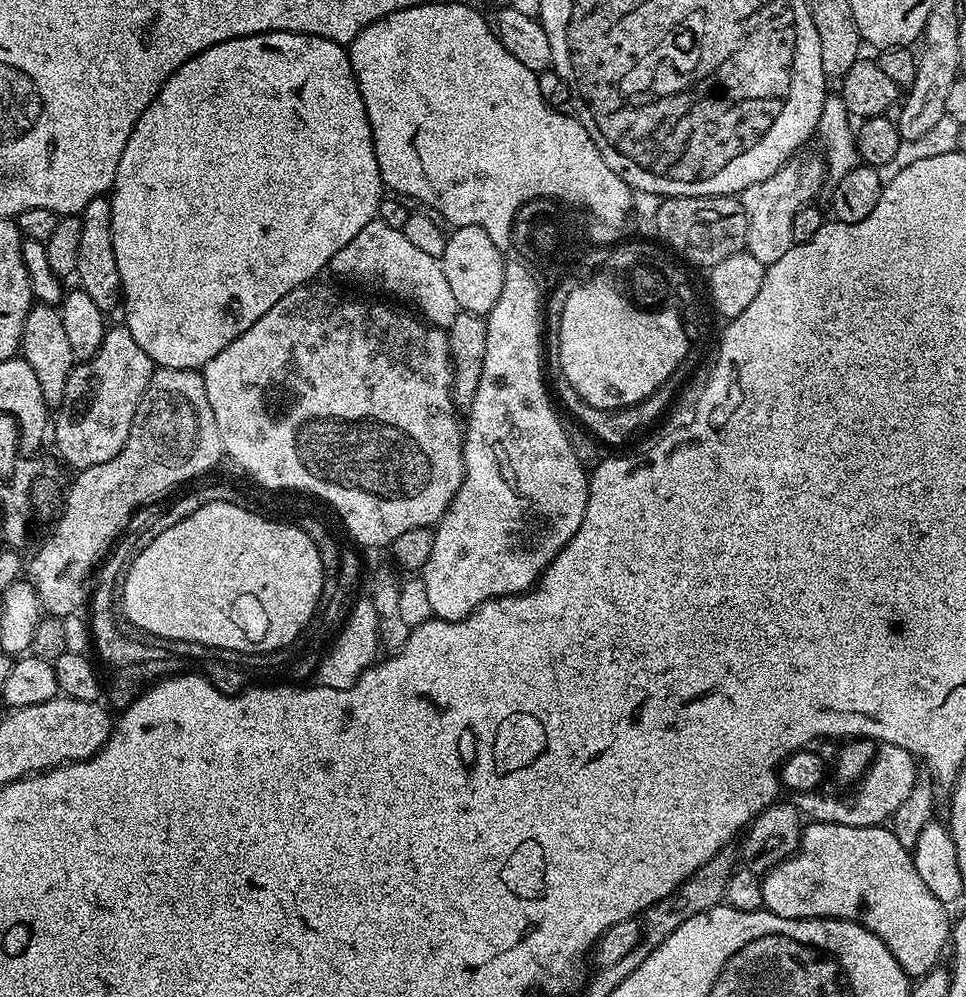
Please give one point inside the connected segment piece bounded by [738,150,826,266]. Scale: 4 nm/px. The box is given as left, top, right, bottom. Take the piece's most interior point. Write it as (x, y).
(770, 205)

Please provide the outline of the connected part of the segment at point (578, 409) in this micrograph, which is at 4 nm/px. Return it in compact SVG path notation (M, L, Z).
M556 338L549 339L546 344L546 376L550 381L550 388L555 399L559 403L560 400L564 403L564 408L568 411L567 415L604 446L606 444L624 444L631 436L638 435L643 428L658 423L663 418L664 411L671 406L672 399L675 398L676 391L680 388L679 379L673 378L667 380L654 394L642 398L642 402L634 402L630 406L621 408L590 406L590 402L583 400L578 394L578 390L574 390L574 386L570 386L570 382L566 382L566 374L562 374L560 369L560 342Z

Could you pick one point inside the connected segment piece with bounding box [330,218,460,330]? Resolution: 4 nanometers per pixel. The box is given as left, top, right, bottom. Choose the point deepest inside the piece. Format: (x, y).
(380, 257)

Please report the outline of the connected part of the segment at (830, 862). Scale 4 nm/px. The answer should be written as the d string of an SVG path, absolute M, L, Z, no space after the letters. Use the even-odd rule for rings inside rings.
M809 823L800 833L800 848L793 856L780 863L777 868L771 868L762 880L762 902L767 911L778 914L778 918L790 918L791 920L849 920L855 924L862 925L866 930L870 930L894 954L898 966L910 978L919 978L925 976L927 972L932 971L941 963L940 955L945 955L946 949L950 944L950 919L948 920L949 909L930 894L929 887L922 882L921 875L915 870L913 853L898 842L898 838L893 834L891 827L877 826L874 828L859 828L858 826L838 826L837 824L817 824Z

